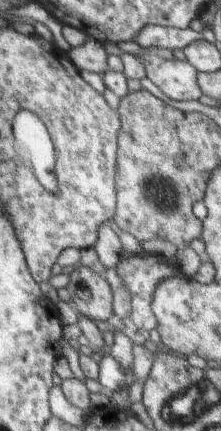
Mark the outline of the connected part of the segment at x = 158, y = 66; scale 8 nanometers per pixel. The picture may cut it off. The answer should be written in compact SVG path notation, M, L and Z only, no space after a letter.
M124 41L116 44L122 52L138 55L145 68L145 76L164 94L173 101L196 102L201 95L197 83L197 71L188 64L188 61L177 59L161 59L154 55L148 55L144 60L144 52L141 47L132 41Z

